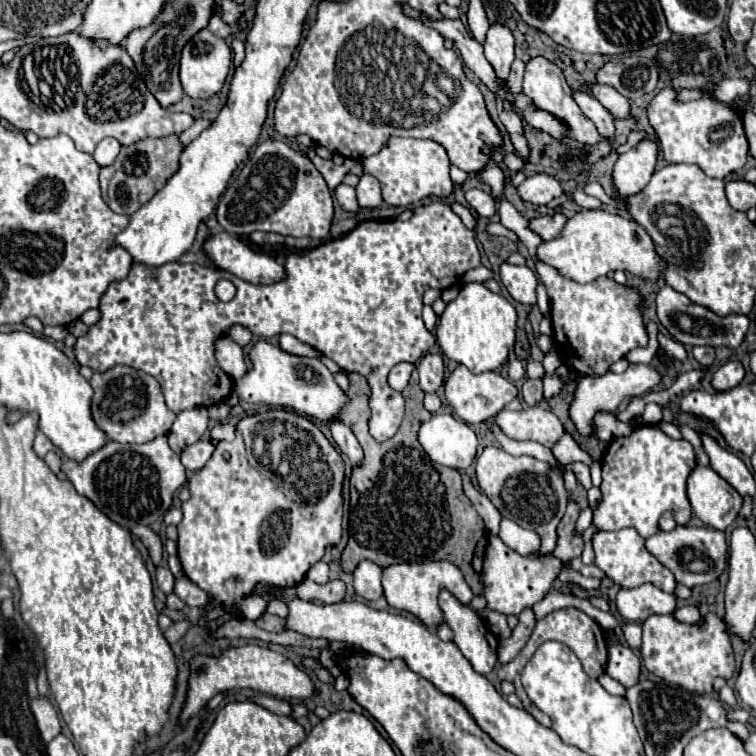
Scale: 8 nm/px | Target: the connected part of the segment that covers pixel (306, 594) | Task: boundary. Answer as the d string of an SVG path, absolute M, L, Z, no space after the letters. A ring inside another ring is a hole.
M337 579L337 581L329 581L327 585L321 585L321 587L305 587L305 581L303 581L297 587L297 597L307 599L307 601L321 601L327 605L341 603L345 597L345 583L341 579Z

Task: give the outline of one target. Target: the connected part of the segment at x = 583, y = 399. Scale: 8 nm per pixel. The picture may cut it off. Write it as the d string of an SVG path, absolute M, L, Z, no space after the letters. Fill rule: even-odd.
M629 363L627 371L621 375L615 373L607 373L601 377L581 377L581 379L573 379L577 383L575 389L575 399L571 403L571 419L577 425L581 435L591 435L591 421L593 415L599 411L615 411L619 407L619 403L627 397L641 397L645 393L649 393L655 385L659 385L663 379L663 373L655 367L655 365L641 365L641 363Z

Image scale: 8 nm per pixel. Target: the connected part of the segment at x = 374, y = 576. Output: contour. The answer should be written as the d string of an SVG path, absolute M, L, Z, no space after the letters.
M361 561L353 573L353 587L363 599L377 601L383 595L381 567L371 561Z

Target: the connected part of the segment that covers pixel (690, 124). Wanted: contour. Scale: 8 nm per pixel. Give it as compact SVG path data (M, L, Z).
M717 71L707 85L701 87L701 97L695 101L679 101L677 89L665 87L657 91L647 107L647 119L657 133L661 153L667 163L693 163L705 175L725 179L739 171L747 163L749 143L743 135L741 111L733 109L731 103L715 101L713 91L723 81L723 73Z

